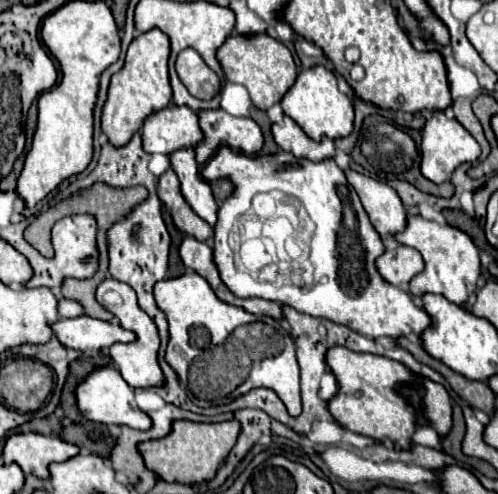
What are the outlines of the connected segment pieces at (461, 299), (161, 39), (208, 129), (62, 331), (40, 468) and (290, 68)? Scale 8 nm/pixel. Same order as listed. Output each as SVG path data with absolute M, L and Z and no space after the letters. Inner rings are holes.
M408 216L406 228L394 234L394 240L400 242L402 246L416 248L426 264L424 270L408 282L408 290L412 296L420 298L422 294L430 292L430 294L440 294L454 304L464 304L470 298L470 294L476 292L476 284L480 278L480 256L478 248L474 246L472 238L466 232L448 224L424 220L420 216Z
M152 28L136 36L126 52L124 68L110 80L108 98L102 106L102 132L112 146L124 146L136 130L140 130L146 116L162 110L172 100L172 88L168 80L168 36L158 28Z
M222 108L198 112L204 140L194 148L198 164L204 164L220 144L244 154L256 154L262 148L260 126L252 118L230 116Z
M76 316L76 318L60 318L52 324L54 336L66 346L74 350L102 350L110 348L114 342L132 342L136 338L134 332L124 330L120 324L96 320L92 316Z
M12 434L2 450L2 462L16 462L26 474L48 478L48 464L64 462L78 454L78 446L64 442L58 436L44 434Z
M232 34L226 38L226 42L222 44L220 50L222 52L218 52L216 58L222 64L226 80L242 84L248 90L254 106L260 110L268 110L272 104L280 102L282 96L286 94L286 90L296 80L298 68L292 60L290 50L266 34L260 34L260 36Z

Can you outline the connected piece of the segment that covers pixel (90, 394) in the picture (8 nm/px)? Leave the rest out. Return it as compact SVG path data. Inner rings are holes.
M100 366L94 368L74 390L78 410L92 422L100 422L106 426L130 426L136 430L148 430L150 428L150 418L138 408L134 400L132 388L124 382L120 372L114 366Z

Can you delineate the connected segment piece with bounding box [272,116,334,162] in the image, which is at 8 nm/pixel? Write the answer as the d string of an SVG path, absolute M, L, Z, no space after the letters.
M284 116L282 122L272 124L272 136L282 150L292 152L294 156L304 156L314 162L334 156L334 142L332 140L316 142L316 140L308 138L290 116Z

